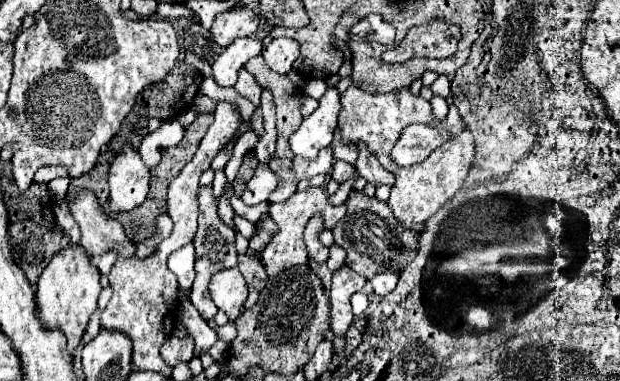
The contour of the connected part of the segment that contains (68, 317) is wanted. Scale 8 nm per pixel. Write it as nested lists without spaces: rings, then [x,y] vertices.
[[[67,245],[53,255],[49,265],[43,269],[37,281],[37,315],[49,327],[59,327],[67,337],[67,347],[73,353],[87,329],[91,313],[97,309],[97,299],[101,293],[101,273],[91,263],[91,255],[81,245]]]

